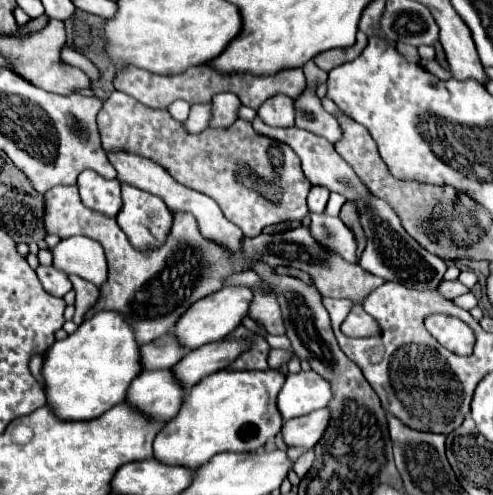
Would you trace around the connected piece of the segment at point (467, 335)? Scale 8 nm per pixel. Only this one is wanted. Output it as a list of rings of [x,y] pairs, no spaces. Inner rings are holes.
[[[433,314],[425,320],[425,328],[449,352],[453,352],[457,356],[469,356],[473,352],[475,336],[473,336],[471,328],[465,326],[461,320],[449,318],[445,314],[443,316]]]

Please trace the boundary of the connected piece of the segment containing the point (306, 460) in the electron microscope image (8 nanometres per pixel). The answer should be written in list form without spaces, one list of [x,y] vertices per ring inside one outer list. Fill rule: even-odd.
[[[309,450],[309,452],[305,452],[305,454],[301,454],[301,456],[297,458],[297,462],[293,464],[293,470],[295,470],[295,474],[297,474],[299,478],[303,478],[303,476],[307,474],[307,470],[309,470],[311,464],[313,464],[313,452]]]

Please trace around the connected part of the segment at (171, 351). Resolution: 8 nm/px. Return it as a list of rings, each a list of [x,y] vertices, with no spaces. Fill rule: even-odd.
[[[165,334],[141,346],[139,352],[141,352],[141,370],[147,372],[147,370],[167,370],[175,366],[185,356],[187,350],[179,346],[179,342],[171,334]]]

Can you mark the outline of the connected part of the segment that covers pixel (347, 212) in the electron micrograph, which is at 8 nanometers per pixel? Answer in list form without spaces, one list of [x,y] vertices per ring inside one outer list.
[[[345,202],[345,206],[341,208],[339,218],[345,222],[345,226],[353,232],[353,236],[357,240],[357,258],[359,258],[363,248],[365,248],[365,236],[363,236],[363,230],[361,230],[361,224],[359,224],[359,214],[357,214],[353,202]]]

